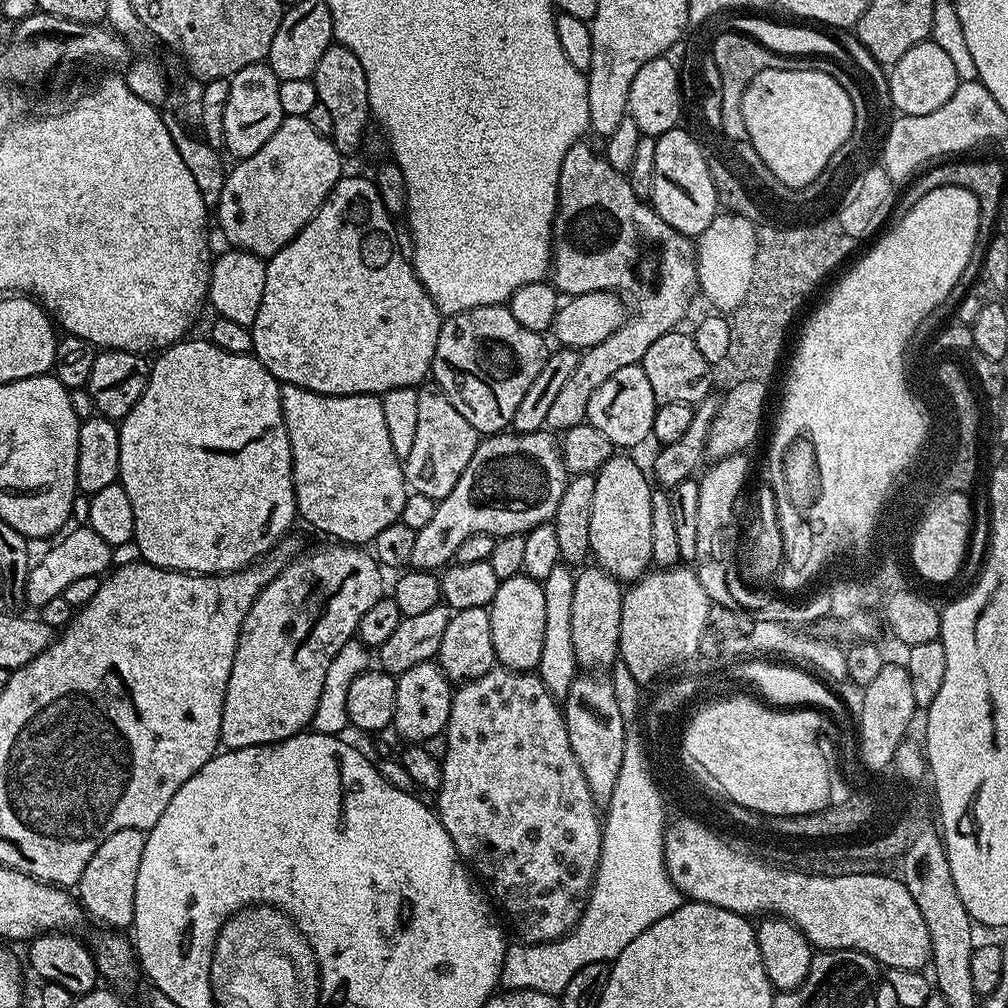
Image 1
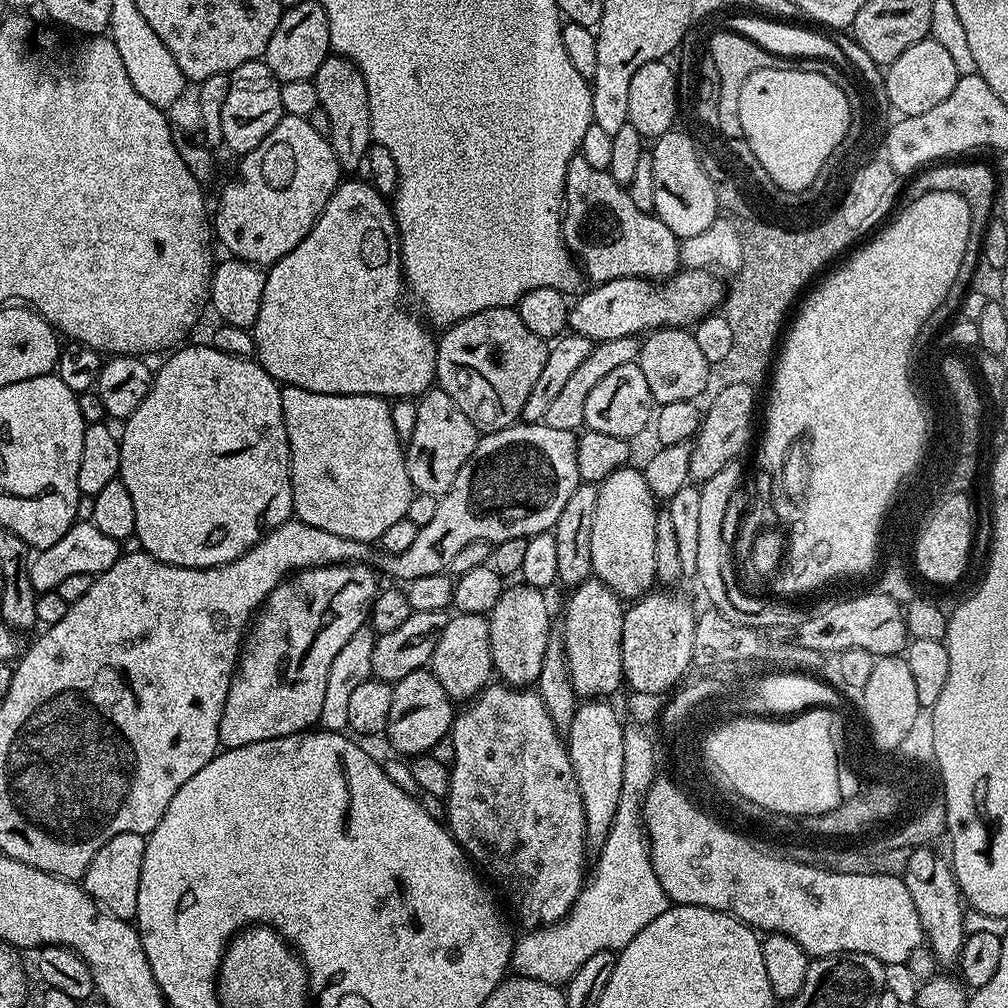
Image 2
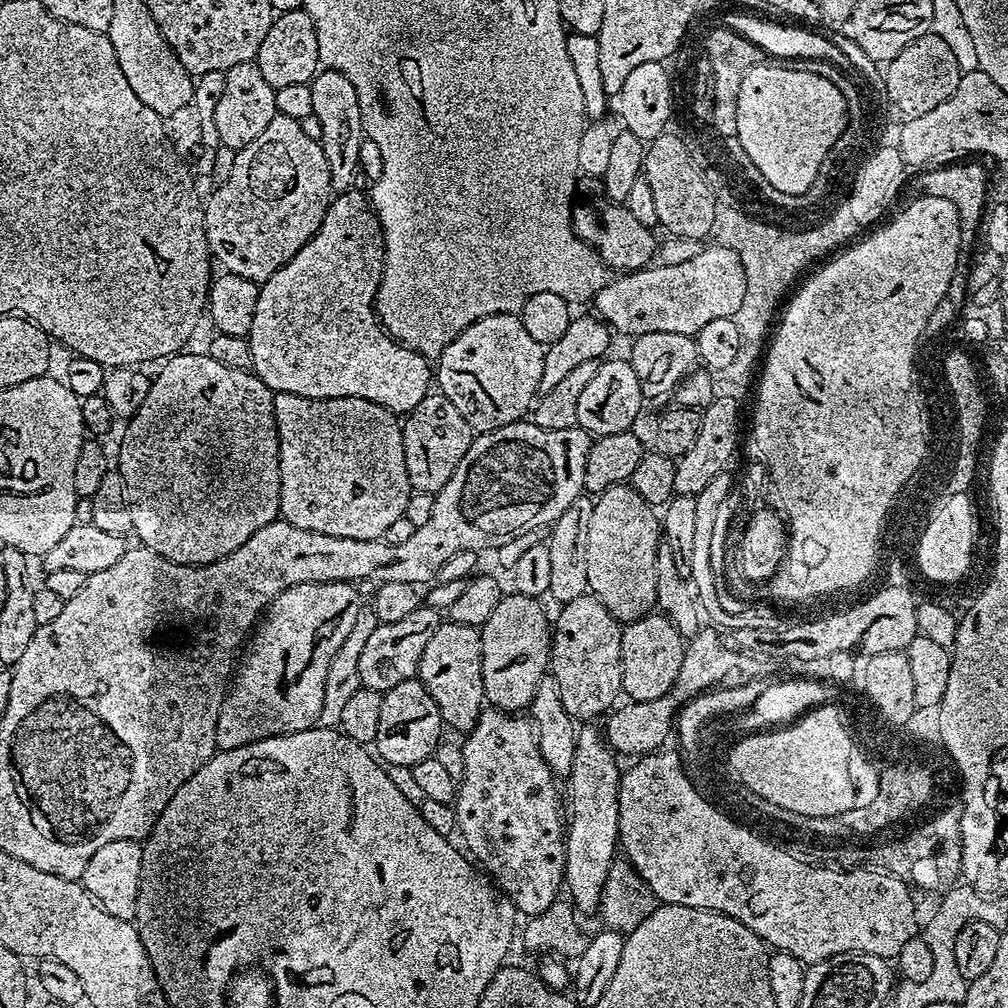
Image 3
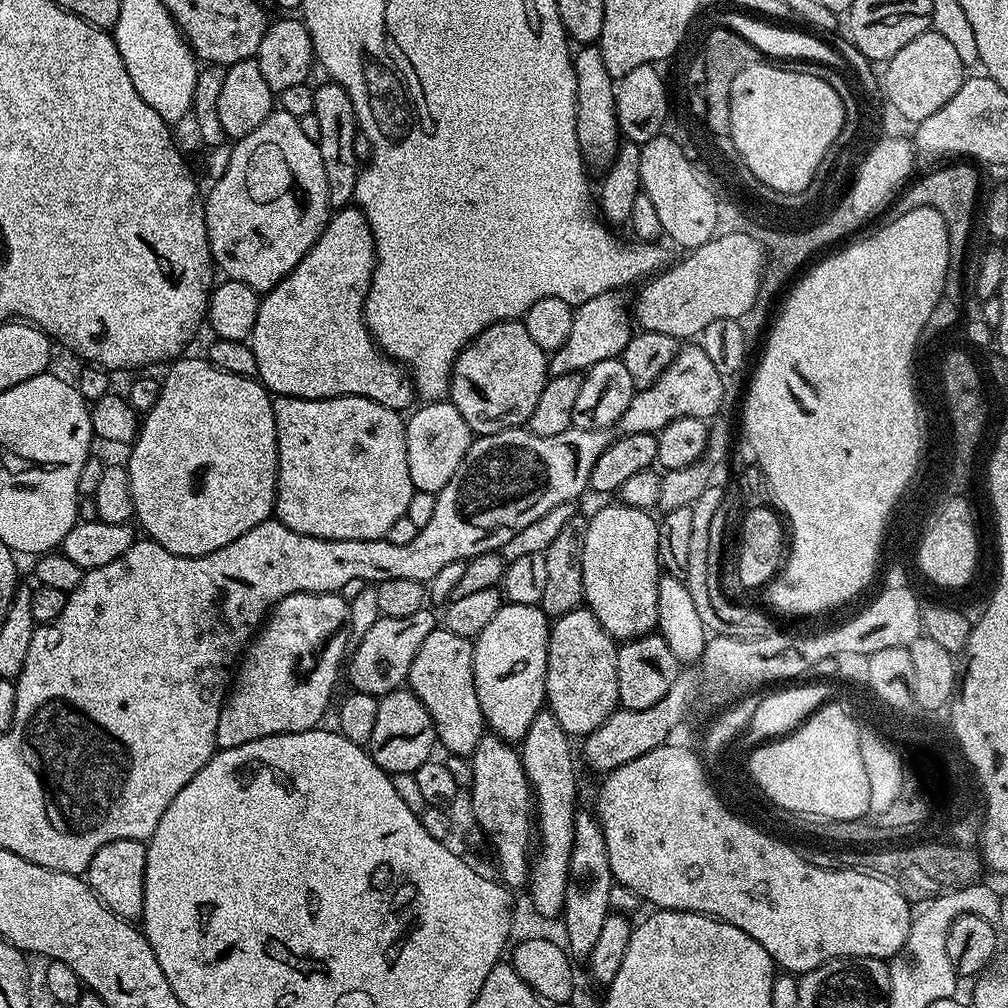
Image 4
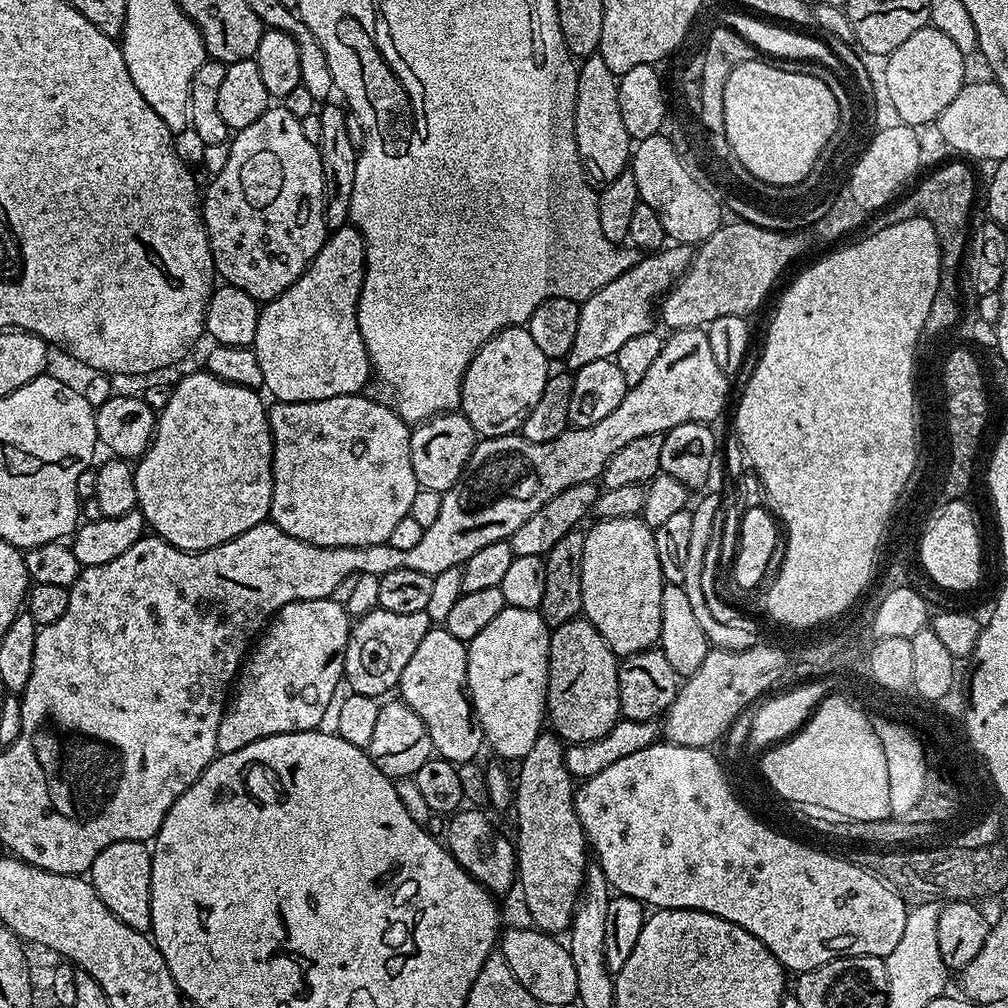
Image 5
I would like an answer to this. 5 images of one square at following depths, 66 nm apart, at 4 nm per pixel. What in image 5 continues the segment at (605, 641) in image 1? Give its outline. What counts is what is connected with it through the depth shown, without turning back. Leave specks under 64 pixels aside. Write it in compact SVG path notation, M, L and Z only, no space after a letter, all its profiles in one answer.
M577 618L551 629L548 637L548 707L547 719L551 731L569 745L584 744L601 739L621 719L618 694L618 658L606 646L602 634L589 620Z

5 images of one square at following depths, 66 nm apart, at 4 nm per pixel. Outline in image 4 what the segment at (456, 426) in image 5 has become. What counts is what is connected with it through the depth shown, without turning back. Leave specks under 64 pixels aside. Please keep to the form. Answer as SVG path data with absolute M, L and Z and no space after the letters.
M451 399L433 400L419 406L421 408L412 417L407 417L404 426L406 462L410 466L410 478L415 491L438 493L464 465L474 433L466 418L462 418L462 414L453 406Z

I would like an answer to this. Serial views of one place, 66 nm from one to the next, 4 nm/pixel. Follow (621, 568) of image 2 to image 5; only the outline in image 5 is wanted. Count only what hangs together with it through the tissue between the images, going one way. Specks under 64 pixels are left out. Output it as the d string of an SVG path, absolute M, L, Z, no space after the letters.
M640 516L630 518L597 519L592 529L584 532L582 558L582 616L602 634L606 646L617 658L633 656L647 648L659 645L662 630L662 590L664 575L658 566L658 553L654 546L654 529Z

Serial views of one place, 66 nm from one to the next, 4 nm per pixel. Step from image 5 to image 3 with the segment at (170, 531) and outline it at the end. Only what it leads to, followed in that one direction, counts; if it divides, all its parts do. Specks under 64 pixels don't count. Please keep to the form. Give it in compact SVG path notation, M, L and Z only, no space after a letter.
M181 352L169 356L159 365L160 373L155 373L150 394L146 394L146 402L138 406L138 410L127 421L128 429L120 440L120 464L118 470L122 478L126 478L126 486L130 490L130 498L134 506L134 536L145 548L162 554L170 562L179 564L209 564L218 558L226 558L226 554L234 554L250 534L262 530L270 522L280 516L280 439L276 429L274 414L274 393L269 390L255 372L246 368L224 366L207 355L199 356Z

